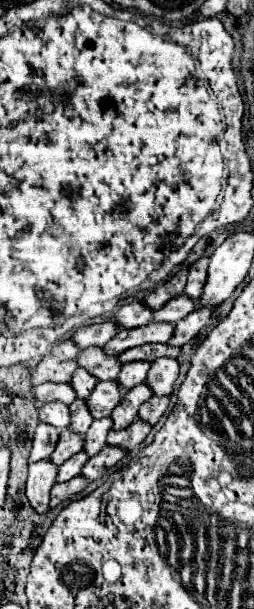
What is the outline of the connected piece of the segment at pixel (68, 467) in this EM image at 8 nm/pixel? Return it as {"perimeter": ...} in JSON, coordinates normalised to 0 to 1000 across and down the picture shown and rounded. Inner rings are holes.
{"perimeter":[[[315,741],[307,747],[283,747],[283,754],[268,754],[236,764],[228,780],[220,780],[220,793],[252,793],[252,790],[276,790],[283,783],[315,780],[315,767],[331,767],[339,757],[346,757],[346,747],[331,747],[331,741]]]}

